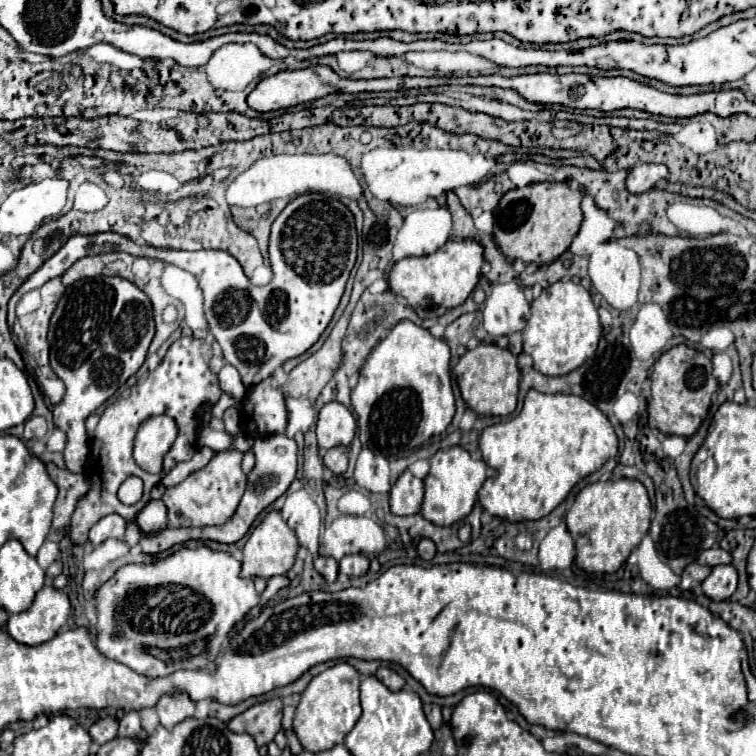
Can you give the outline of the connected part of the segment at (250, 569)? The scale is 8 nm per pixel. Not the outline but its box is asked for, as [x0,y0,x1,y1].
[242,510,298,578]

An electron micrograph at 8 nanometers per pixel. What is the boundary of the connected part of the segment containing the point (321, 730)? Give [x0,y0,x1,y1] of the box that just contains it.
[294,662,362,754]

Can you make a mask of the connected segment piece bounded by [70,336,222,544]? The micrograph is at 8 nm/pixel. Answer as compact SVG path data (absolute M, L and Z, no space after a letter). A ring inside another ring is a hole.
M186 336L178 338L170 344L160 366L154 372L150 372L146 380L138 382L126 400L114 402L102 412L100 422L92 436L92 456L90 456L90 468L88 468L88 474L98 474L100 482L94 482L94 478L88 478L90 492L78 502L76 512L72 514L70 538L76 544L88 542L88 530L106 514L120 514L124 520L132 520L148 504L150 488L160 482L162 474L148 474L142 468L136 468L136 462L132 458L132 440L136 436L138 424L142 424L146 418L158 416L158 414L166 414L176 420L178 438L174 440L174 446L170 448L170 452L164 456L164 472L168 472L178 462L190 460L192 454L198 450L200 422L198 422L196 412L202 404L216 404L222 394L222 390L218 386L218 376L212 374L208 368L210 358L212 358L212 348L204 340L186 338ZM130 476L142 478L144 494L136 504L126 506L118 500L116 492L118 492L120 484Z

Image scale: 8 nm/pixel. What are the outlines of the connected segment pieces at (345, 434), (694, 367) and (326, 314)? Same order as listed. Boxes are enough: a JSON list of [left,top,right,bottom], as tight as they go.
[[316,402,356,450],[648,344,718,438],[90,194,356,386]]

